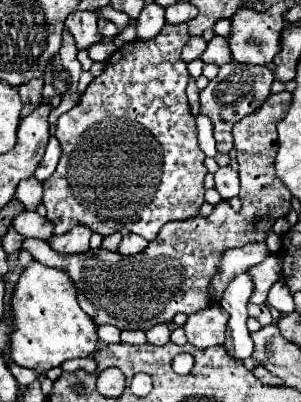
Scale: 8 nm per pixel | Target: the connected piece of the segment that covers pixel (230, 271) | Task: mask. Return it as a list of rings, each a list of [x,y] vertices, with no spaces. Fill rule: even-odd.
[[[264,242],[260,244],[246,244],[242,248],[228,248],[220,254],[220,264],[216,274],[210,280],[208,286],[208,300],[210,304],[220,304],[220,298],[228,284],[242,272],[246,272],[250,266],[260,264],[268,256],[268,248]]]

